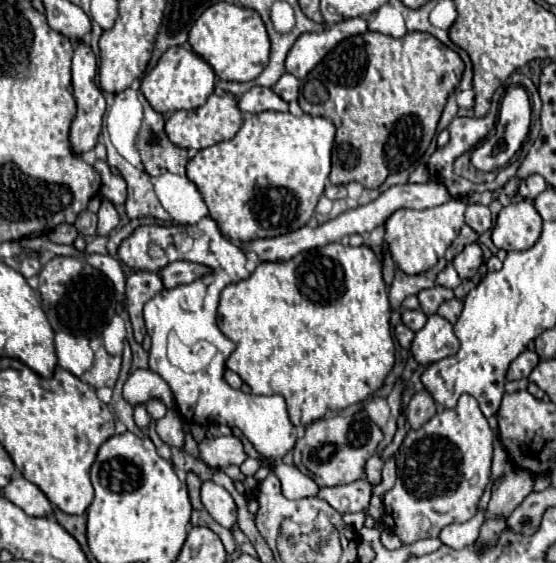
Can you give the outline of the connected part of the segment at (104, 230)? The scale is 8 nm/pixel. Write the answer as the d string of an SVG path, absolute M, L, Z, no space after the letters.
M99 194L101 196L101 208L99 208L99 212L97 212L97 216L99 216L99 228L97 228L97 234L99 236L107 236L111 230L115 230L115 226L119 224L119 214L117 214L117 210L115 210L115 206L107 200L107 198L103 198L103 194Z

